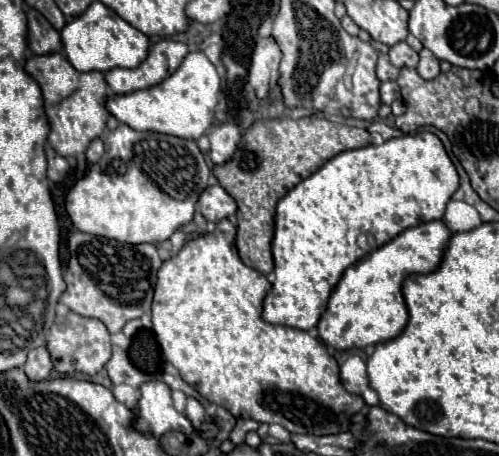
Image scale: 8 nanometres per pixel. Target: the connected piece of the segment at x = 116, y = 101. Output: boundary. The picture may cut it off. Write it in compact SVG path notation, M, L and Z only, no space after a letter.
M190 52L184 58L182 66L162 84L150 90L136 90L130 94L114 96L106 102L106 108L112 116L128 124L132 130L150 130L178 138L198 140L214 122L218 96L220 96L220 76L214 64L202 52Z

